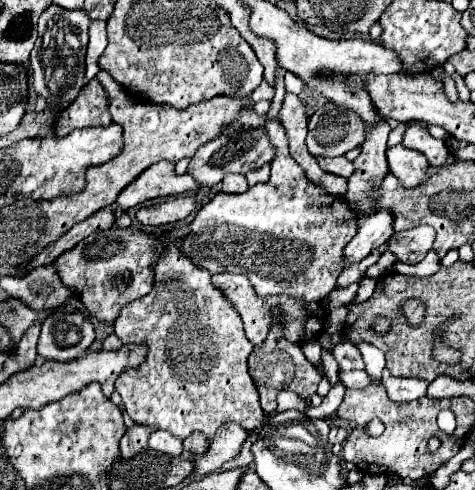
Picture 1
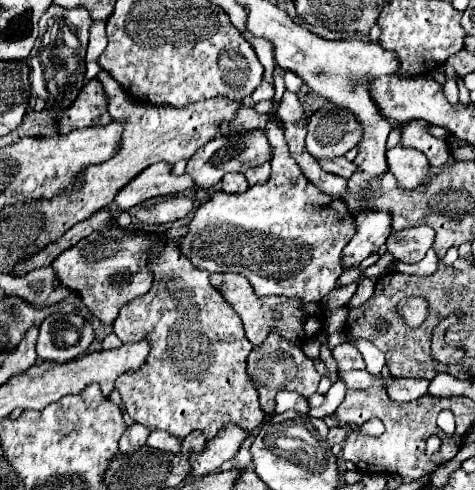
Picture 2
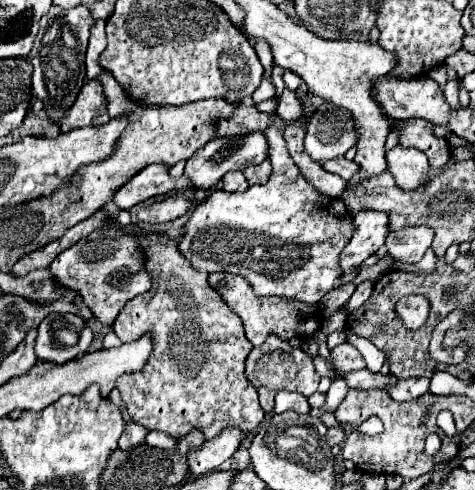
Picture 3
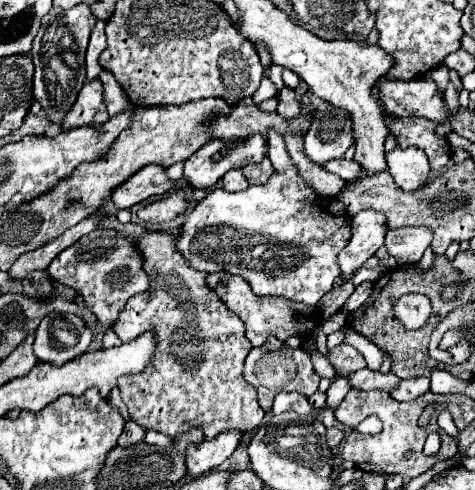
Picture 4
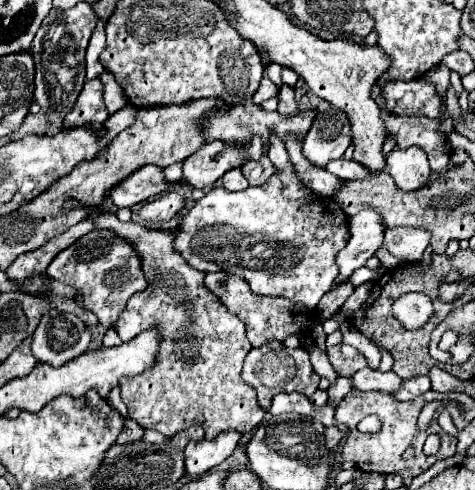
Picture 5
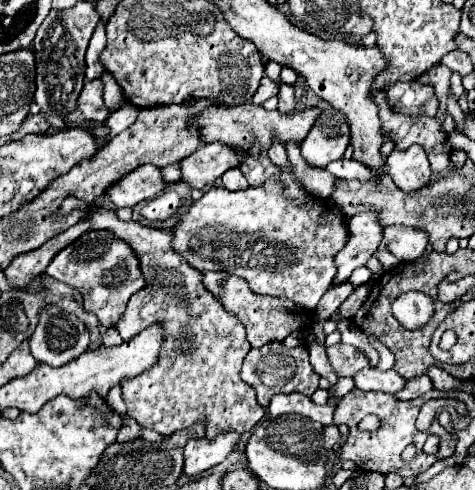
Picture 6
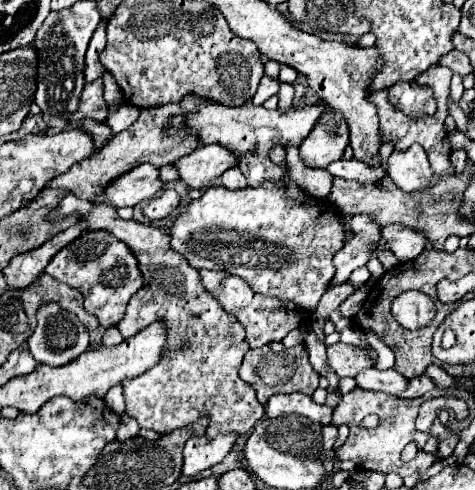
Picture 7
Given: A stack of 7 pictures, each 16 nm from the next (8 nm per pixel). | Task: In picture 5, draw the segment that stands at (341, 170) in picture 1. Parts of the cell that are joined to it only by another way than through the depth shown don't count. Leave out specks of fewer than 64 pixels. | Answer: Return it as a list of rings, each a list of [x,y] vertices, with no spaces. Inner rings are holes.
[[[344,158],[332,160],[332,164],[328,164],[326,168],[328,168],[328,172],[336,174],[342,180],[366,180],[366,178],[374,176],[368,168],[364,168],[356,160],[344,160]]]

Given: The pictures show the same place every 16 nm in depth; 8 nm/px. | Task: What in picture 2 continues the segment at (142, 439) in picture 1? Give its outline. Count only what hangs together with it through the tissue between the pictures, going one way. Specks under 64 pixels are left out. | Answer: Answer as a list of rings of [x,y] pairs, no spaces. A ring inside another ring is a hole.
[[[140,424],[128,426],[126,432],[124,432],[124,436],[119,440],[119,450],[124,452],[124,454],[134,452],[136,448],[140,448],[140,444],[142,444],[142,446],[146,444],[148,434],[150,434],[150,430],[146,430],[146,428],[140,426]]]

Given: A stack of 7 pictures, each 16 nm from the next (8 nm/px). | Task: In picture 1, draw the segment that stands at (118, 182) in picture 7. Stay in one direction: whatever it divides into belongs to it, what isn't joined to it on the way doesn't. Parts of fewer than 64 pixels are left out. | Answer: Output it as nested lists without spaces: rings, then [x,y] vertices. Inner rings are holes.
[[[158,162],[146,168],[132,184],[128,184],[116,198],[116,204],[122,210],[130,210],[136,204],[142,204],[152,198],[160,196],[174,196],[174,194],[184,194],[190,190],[198,190],[200,186],[192,180],[192,176],[176,176],[174,174],[174,164],[168,162]]]

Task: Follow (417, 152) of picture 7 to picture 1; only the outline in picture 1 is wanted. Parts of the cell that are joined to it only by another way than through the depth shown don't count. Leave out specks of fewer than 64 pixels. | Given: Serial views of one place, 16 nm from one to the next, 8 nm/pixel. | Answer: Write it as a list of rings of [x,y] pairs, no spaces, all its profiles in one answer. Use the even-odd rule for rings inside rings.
[[[402,144],[386,150],[390,172],[398,178],[400,186],[416,188],[418,184],[426,182],[428,174],[428,160],[418,150],[408,150]]]

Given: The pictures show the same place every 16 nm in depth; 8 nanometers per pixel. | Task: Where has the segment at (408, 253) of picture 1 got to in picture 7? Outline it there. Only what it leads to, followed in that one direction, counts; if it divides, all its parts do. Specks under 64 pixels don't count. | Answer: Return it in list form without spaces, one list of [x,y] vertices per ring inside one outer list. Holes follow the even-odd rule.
[[[388,224],[388,226],[380,226],[380,230],[382,230],[382,240],[388,244],[392,254],[400,262],[416,258],[424,250],[424,246],[428,242],[424,234],[418,234],[418,232],[410,230],[410,228]]]

